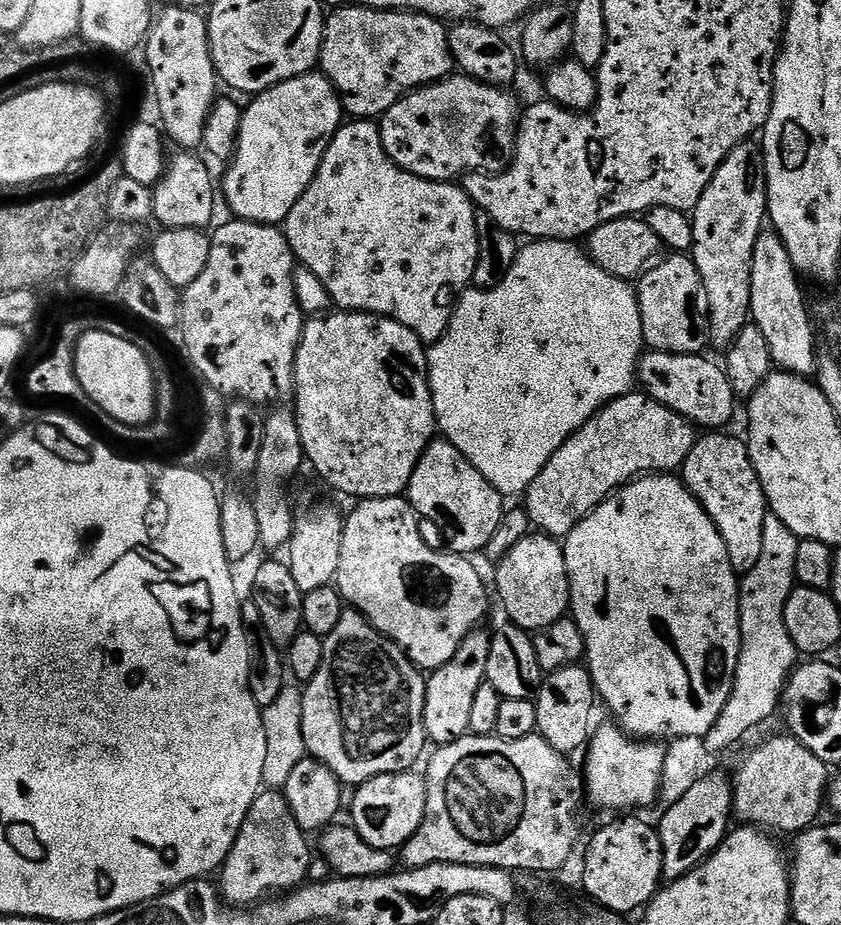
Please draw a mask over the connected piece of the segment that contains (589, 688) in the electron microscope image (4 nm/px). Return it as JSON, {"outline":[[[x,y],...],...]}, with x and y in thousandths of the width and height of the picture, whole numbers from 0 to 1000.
{"outline":[[[679,718],[662,726],[653,726],[646,732],[641,748],[635,754],[640,768],[637,790],[659,811],[681,815],[698,805],[705,790],[704,769],[711,765],[709,741],[698,721]]]}

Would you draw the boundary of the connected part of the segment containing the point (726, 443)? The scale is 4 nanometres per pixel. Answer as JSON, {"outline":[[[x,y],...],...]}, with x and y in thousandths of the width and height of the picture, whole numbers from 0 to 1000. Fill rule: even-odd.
{"outline":[[[837,469],[829,475],[813,496],[811,518],[839,556],[844,556],[849,569],[854,569],[854,577],[859,577],[868,599],[868,612],[876,621],[883,621],[897,616],[901,603],[906,603],[906,573],[916,550],[888,479],[861,470],[866,469]]]}

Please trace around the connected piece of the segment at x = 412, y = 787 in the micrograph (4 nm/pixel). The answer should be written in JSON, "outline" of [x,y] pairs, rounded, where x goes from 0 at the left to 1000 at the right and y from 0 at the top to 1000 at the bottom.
{"outline":[[[498,834],[470,835],[446,839],[422,853],[423,862],[419,865],[417,894],[441,917],[463,919],[479,918],[480,912],[502,893],[507,880],[508,842],[498,839]]]}

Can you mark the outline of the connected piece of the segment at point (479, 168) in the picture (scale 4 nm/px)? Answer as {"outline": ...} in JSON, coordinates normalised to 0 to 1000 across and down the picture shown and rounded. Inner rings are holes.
{"outline":[[[539,80],[532,86],[497,95],[451,126],[454,158],[472,179],[497,192],[542,197],[562,186],[593,188],[609,176],[609,169],[614,165],[616,117],[614,121],[614,108],[606,101],[551,80]]]}

